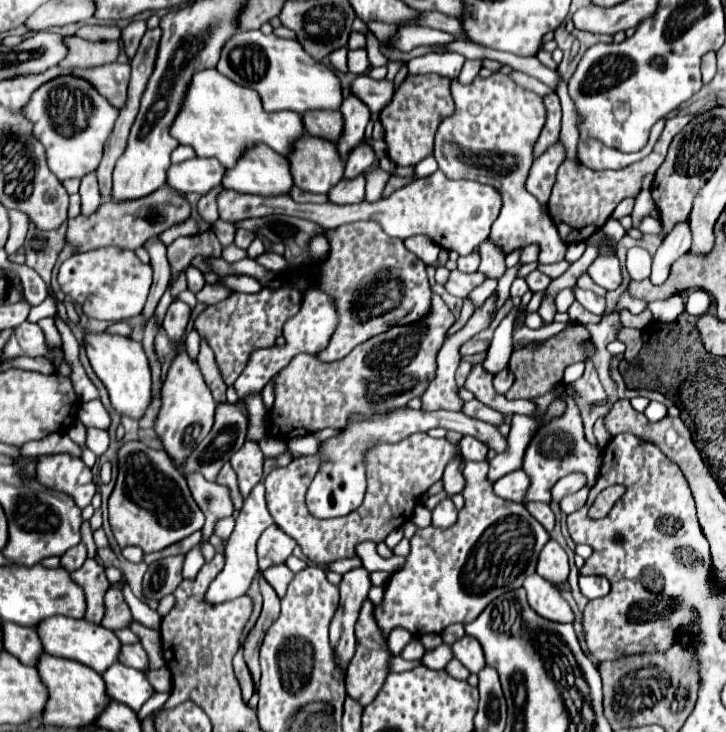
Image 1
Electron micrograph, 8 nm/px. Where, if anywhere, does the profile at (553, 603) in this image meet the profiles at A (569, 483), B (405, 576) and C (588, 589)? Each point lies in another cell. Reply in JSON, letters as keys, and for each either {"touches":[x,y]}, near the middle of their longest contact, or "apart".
{"A":"apart","B":{"touches":[526,577]},"C":"apart"}

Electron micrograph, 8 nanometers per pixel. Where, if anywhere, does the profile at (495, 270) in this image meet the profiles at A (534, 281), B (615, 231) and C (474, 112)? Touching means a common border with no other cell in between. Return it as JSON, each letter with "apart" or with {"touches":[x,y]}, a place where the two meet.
{"A":"apart","B":"apart","C":{"touches":[497,245]}}

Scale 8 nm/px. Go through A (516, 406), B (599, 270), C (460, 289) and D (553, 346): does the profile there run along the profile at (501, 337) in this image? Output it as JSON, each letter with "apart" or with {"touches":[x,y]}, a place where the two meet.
{"A":{"touches":[487,370]},"B":"apart","C":"apart","D":{"touches":[509,358]}}

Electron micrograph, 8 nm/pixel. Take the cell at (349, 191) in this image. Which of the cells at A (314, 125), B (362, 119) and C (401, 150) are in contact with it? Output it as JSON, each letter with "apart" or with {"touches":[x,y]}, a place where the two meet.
{"A":"apart","B":"apart","C":"apart"}

